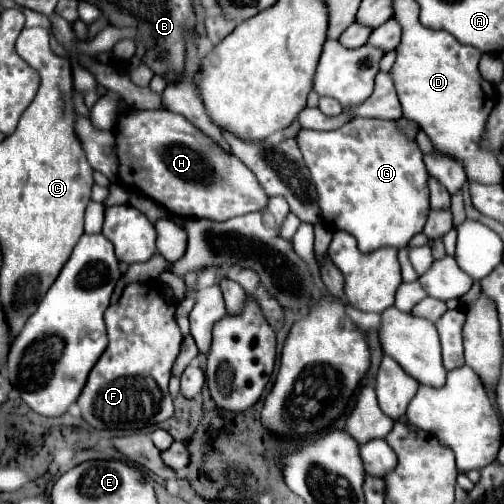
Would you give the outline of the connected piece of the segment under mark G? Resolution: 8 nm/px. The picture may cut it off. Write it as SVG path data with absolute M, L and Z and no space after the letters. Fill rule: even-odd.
M356 117L336 131L302 129L298 133L298 145L318 191L324 223L352 233L358 239L358 249L362 253L370 253L380 247L402 249L416 233L422 231L424 221L428 219L430 213L430 197L428 197L430 175L426 171L422 159L424 155L418 149L418 143L414 139L408 139L398 129L398 121Z

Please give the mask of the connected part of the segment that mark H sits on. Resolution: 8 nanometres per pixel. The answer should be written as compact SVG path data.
M132 109L118 119L116 147L120 159L120 181L164 205L178 217L206 217L226 221L244 213L254 213L268 205L268 195L256 181L256 175L232 153L224 151L216 141L194 127L186 117L170 111L138 111Z

